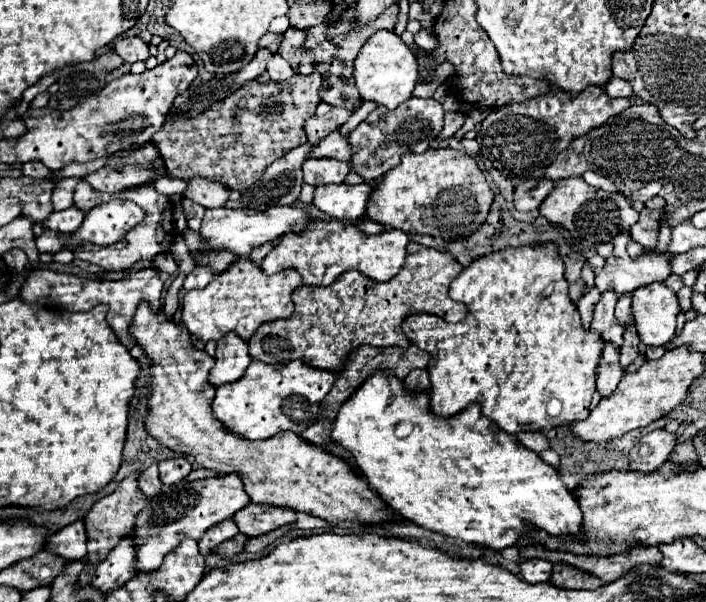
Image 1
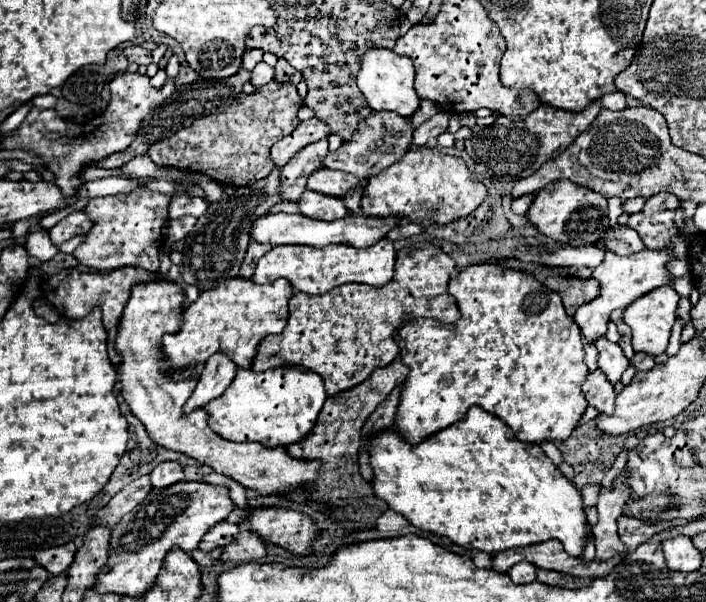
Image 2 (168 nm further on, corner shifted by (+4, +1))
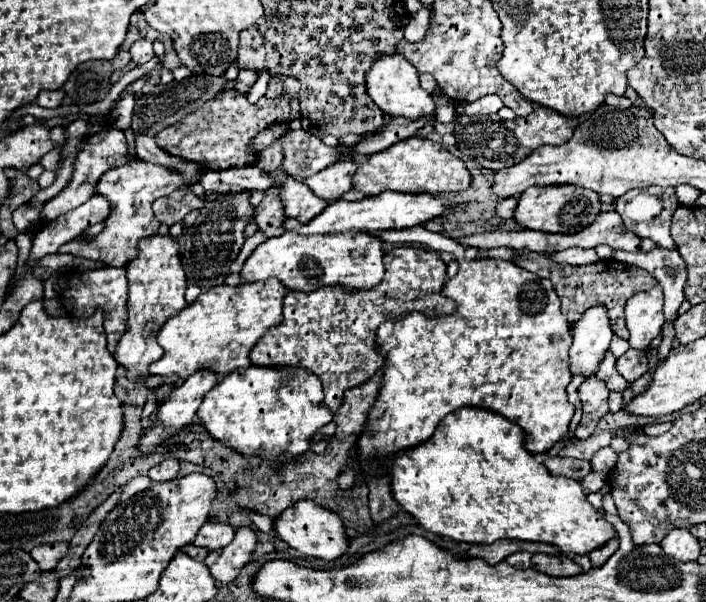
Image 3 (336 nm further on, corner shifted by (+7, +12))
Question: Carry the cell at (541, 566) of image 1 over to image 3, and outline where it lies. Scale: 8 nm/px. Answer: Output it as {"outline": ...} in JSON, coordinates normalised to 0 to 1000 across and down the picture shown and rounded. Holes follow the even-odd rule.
{"outline":[[[731,917],[717,934],[728,944],[751,944],[751,927],[754,927],[751,917]]]}

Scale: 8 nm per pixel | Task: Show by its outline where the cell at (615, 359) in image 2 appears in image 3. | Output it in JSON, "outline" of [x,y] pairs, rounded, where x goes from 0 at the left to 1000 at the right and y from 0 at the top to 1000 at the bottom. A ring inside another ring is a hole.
{"outline":[[[861,585],[858,588],[858,598],[847,611],[847,628],[861,641],[861,648],[884,651],[890,645],[890,635],[881,625],[875,625],[875,615],[870,611],[870,598],[873,595],[867,591],[867,585]]]}

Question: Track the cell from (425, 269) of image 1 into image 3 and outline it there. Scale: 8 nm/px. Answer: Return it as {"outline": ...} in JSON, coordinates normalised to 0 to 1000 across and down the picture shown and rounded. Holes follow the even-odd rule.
{"outline":[[[561,412],[544,425],[544,462],[535,475],[518,485],[487,485],[479,475],[450,478],[445,485],[408,485],[402,495],[402,528],[394,542],[382,545],[371,565],[354,585],[354,598],[360,608],[388,608],[388,611],[431,611],[439,621],[448,621],[456,631],[462,674],[476,684],[484,671],[487,651],[516,638],[541,611],[541,598],[533,598],[533,571],[530,558],[535,542],[558,525],[575,518],[595,518],[601,525],[632,525],[646,515],[646,502],[626,492],[626,475],[632,468],[632,439],[612,415],[595,412]]]}

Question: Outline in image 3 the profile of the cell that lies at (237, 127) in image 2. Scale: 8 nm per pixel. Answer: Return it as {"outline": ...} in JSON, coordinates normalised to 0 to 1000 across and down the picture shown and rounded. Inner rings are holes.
{"outline":[[[320,150],[320,153],[312,153],[303,166],[295,166],[286,179],[275,183],[269,193],[263,193],[252,206],[232,213],[221,226],[221,236],[241,259],[278,269],[289,282],[312,286],[323,279],[343,279],[343,276],[360,272],[363,262],[351,256],[351,239],[357,226],[363,226],[368,216],[374,216],[377,209],[394,199],[411,199],[408,163],[382,166],[371,159],[365,173],[354,173],[348,166],[348,156]]]}

